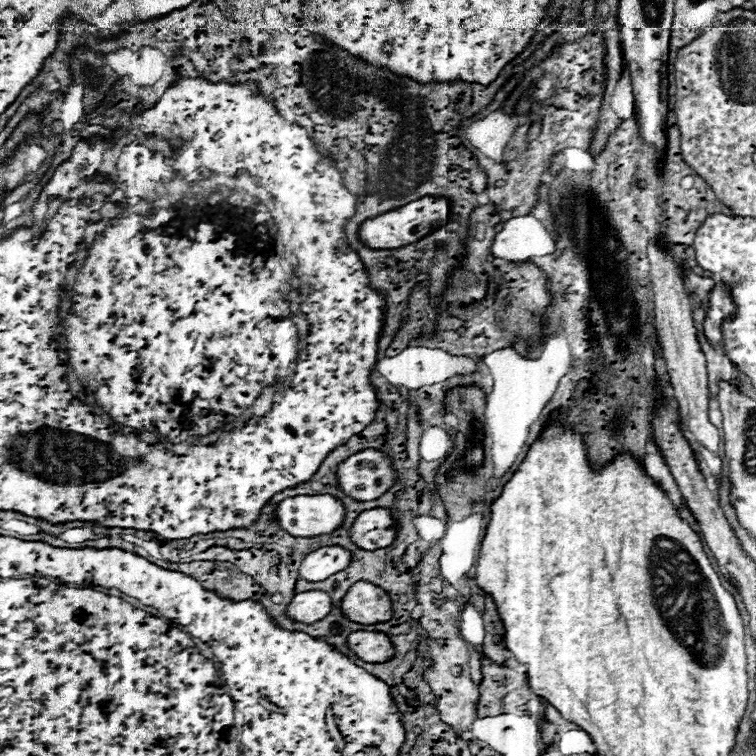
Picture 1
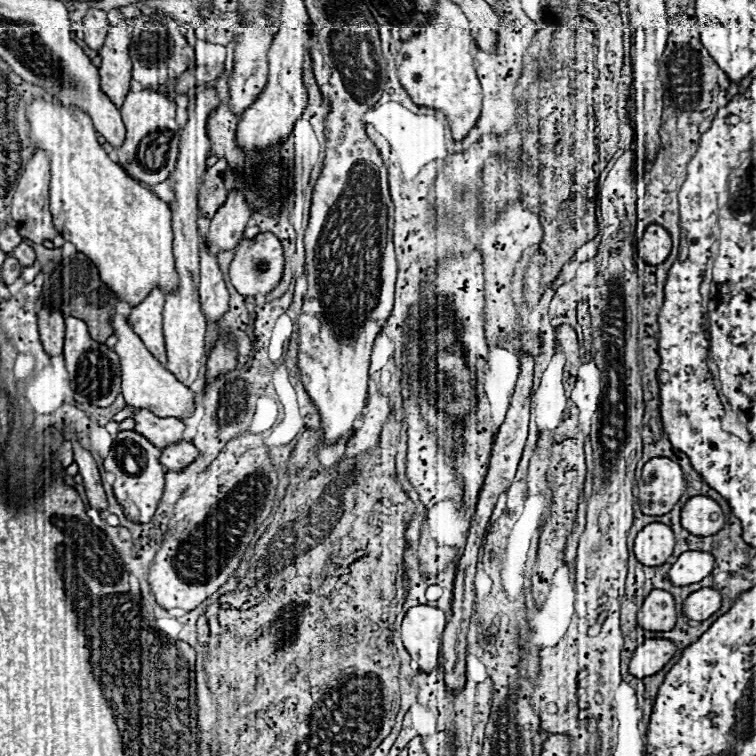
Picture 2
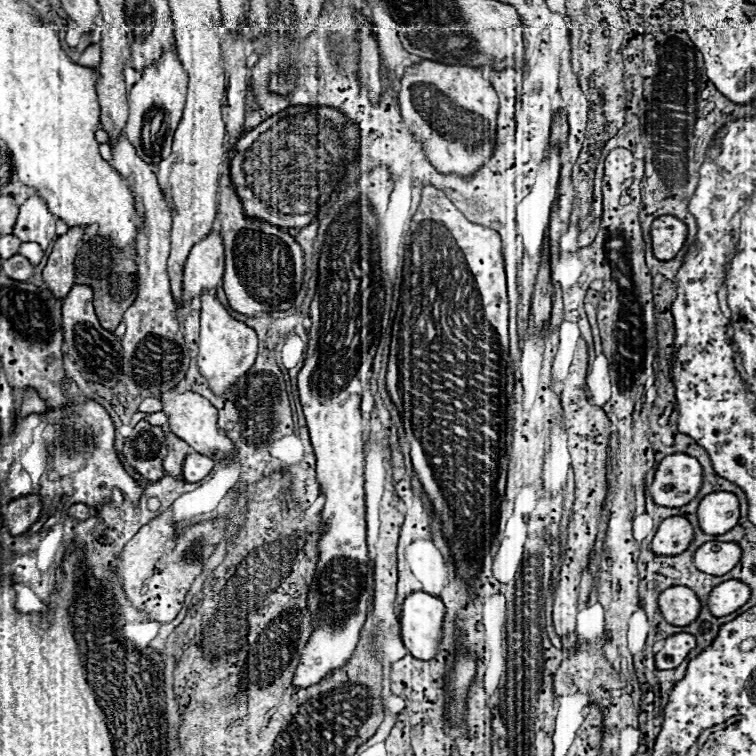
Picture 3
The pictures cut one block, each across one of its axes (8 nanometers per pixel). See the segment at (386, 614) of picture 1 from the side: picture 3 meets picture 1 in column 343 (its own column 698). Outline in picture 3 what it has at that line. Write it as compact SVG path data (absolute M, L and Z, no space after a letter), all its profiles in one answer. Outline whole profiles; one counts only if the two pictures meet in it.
M672 586L658 596L658 608L668 624L688 626L700 612L700 600L690 588Z

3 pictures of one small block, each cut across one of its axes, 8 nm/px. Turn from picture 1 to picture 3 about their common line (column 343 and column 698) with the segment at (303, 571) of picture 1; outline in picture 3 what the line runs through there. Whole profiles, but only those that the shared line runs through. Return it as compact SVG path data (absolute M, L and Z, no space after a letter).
M718 540L704 542L694 552L692 562L700 572L706 572L712 576L722 576L740 562L740 546L732 544L732 542L718 542Z

